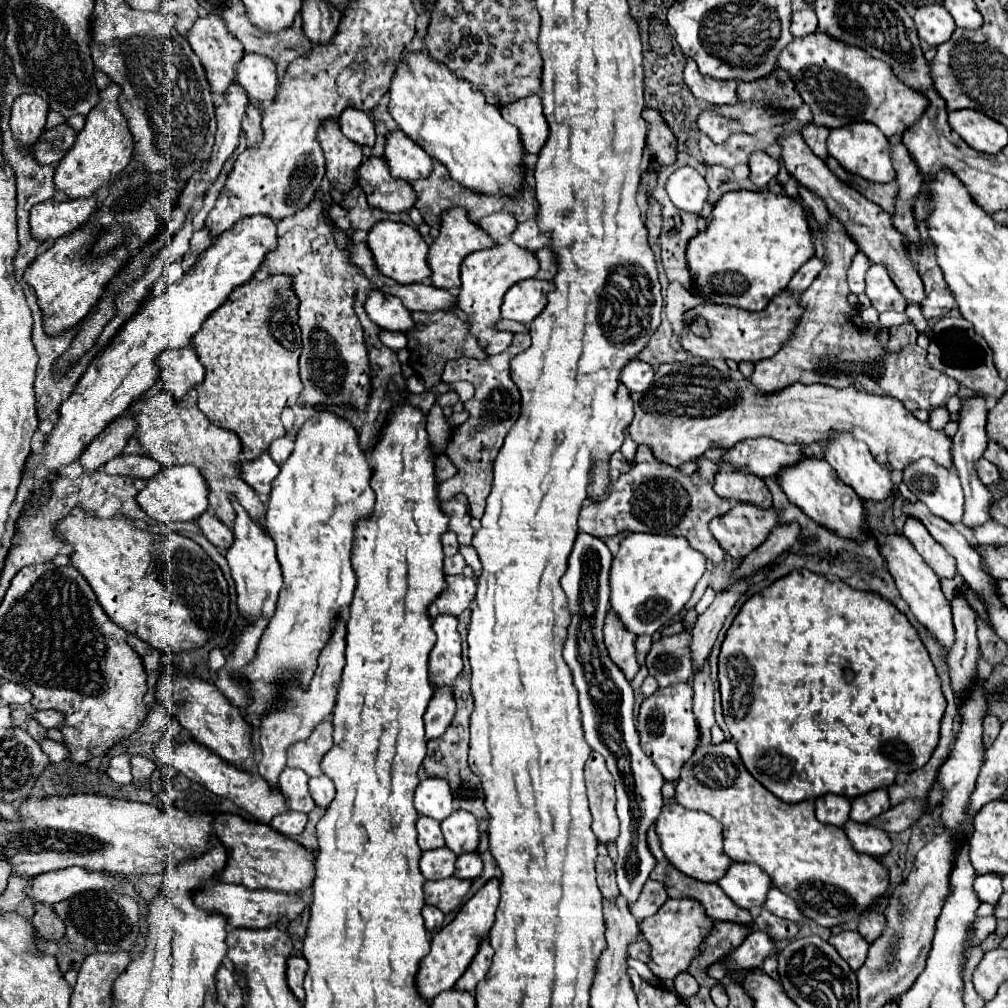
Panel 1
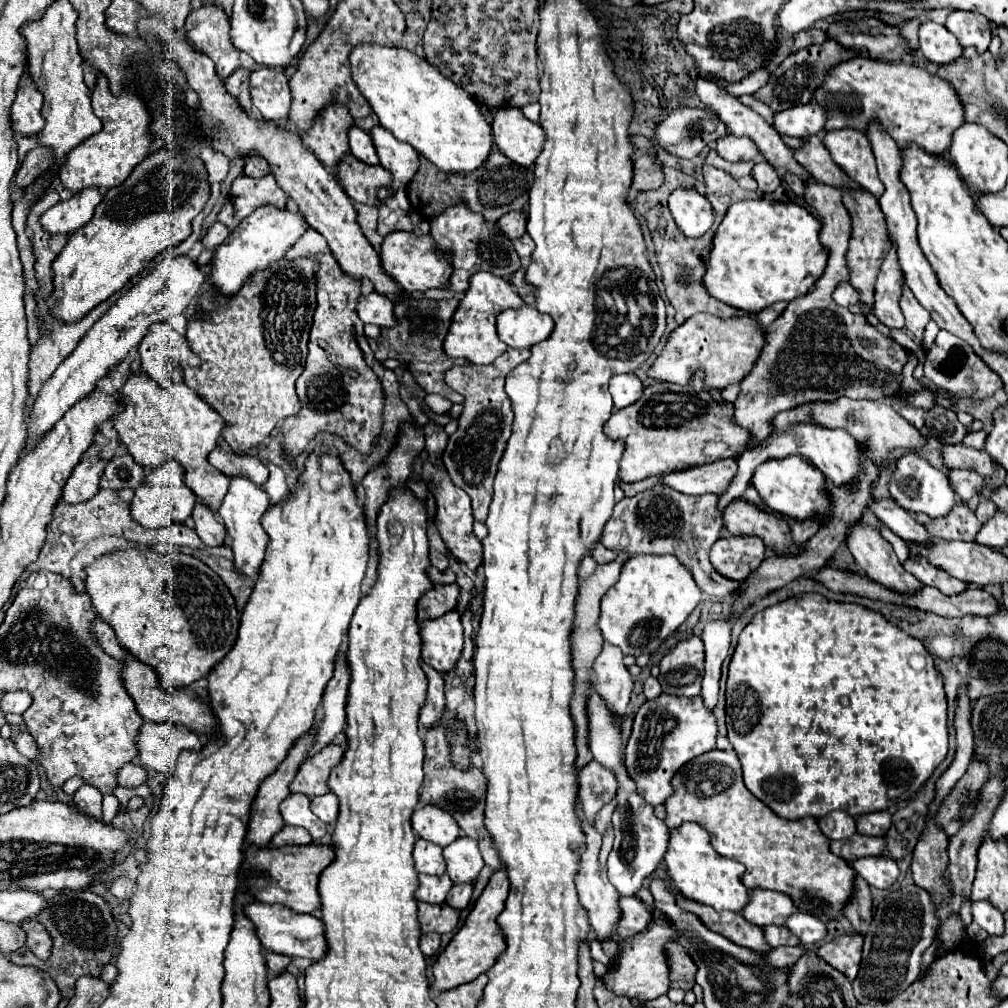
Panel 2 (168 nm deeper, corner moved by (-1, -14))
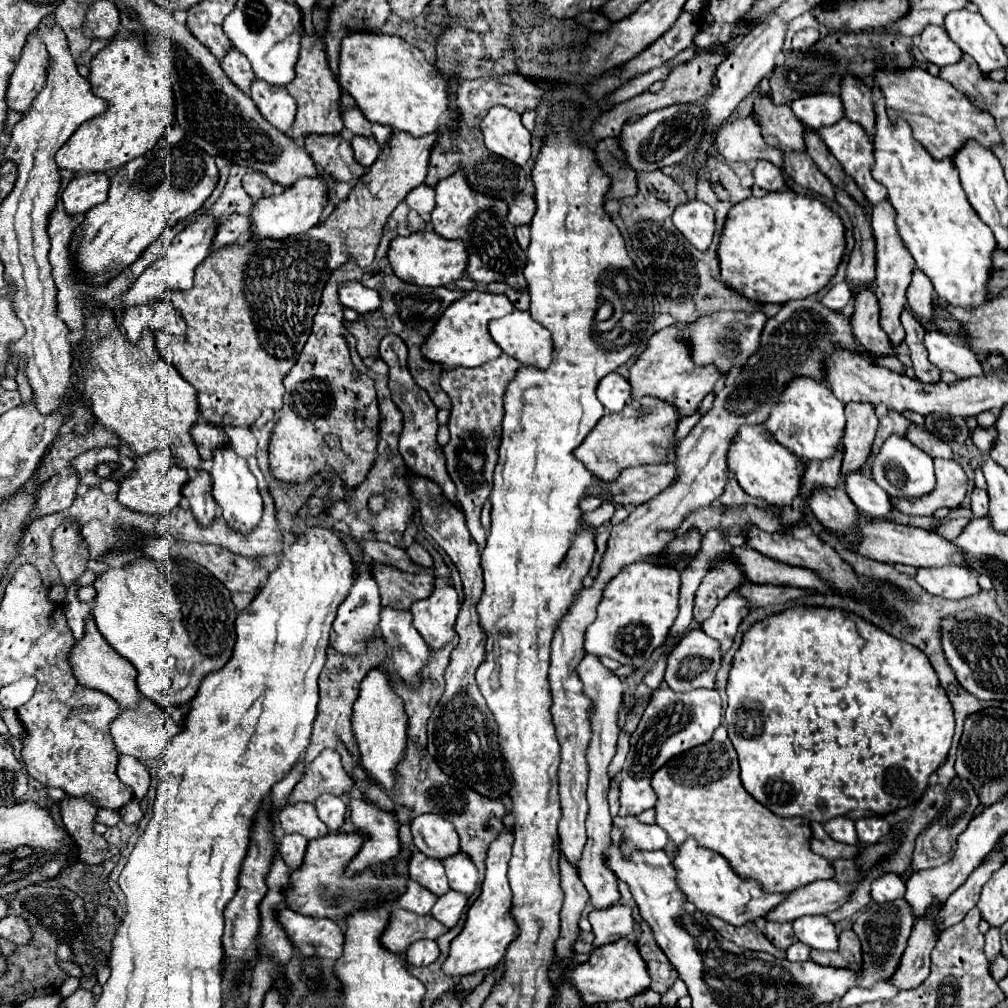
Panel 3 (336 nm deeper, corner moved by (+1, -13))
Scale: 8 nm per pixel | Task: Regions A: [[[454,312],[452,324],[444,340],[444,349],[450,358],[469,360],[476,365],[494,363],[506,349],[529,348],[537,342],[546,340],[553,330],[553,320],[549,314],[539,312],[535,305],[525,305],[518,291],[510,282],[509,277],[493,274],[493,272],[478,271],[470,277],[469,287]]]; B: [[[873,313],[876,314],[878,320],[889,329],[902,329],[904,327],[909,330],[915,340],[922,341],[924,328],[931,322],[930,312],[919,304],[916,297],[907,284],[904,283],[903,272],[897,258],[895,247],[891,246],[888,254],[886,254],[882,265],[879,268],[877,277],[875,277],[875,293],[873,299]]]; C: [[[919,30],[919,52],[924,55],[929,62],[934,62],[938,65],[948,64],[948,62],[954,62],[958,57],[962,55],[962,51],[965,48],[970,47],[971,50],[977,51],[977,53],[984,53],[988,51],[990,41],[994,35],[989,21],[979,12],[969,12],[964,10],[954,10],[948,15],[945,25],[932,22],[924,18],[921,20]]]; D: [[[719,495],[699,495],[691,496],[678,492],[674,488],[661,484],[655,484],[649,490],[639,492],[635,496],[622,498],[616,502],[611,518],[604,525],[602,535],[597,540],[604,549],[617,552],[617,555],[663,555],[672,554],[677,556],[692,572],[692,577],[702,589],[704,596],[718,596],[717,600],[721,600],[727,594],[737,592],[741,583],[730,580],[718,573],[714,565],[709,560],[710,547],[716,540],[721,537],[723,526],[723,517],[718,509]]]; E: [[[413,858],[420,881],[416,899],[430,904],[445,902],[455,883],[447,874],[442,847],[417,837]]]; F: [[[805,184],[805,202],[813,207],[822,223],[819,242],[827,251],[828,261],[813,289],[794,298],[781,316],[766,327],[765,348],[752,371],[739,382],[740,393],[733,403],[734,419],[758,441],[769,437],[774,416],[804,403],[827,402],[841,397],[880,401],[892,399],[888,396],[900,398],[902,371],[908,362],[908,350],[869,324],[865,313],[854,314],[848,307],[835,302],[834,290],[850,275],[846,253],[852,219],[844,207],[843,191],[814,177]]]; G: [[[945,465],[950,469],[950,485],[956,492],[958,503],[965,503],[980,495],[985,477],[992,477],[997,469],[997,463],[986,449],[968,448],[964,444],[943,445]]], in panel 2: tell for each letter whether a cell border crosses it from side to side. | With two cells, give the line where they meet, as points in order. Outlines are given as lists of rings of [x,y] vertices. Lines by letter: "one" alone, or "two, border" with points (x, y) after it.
A: two, border (525, 305), (517, 308), (507, 307), (496, 319), (495, 328), (497, 335), (509, 346)
B: two, border (903, 282), (898, 296), (898, 305), (901, 309), (905, 326)
C: two, border (945, 25), (955, 37), (963, 48)
D: one
E: two, border (446, 873), (444, 872), (439, 876), (419, 874)
F: one
G: two, border (950, 469), (971, 469), (985, 476)

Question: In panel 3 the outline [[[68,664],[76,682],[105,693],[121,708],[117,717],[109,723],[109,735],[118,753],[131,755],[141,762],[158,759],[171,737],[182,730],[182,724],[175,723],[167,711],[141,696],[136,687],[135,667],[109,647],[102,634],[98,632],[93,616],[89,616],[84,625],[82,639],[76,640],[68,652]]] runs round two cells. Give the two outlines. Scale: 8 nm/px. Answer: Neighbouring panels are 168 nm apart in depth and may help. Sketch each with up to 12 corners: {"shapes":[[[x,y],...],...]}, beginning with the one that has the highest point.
{"shapes":[[[93,616],[68,652],[81,686],[120,708],[141,694],[132,663],[109,647]],[[141,696],[109,723],[118,753],[158,759],[182,730]]]}

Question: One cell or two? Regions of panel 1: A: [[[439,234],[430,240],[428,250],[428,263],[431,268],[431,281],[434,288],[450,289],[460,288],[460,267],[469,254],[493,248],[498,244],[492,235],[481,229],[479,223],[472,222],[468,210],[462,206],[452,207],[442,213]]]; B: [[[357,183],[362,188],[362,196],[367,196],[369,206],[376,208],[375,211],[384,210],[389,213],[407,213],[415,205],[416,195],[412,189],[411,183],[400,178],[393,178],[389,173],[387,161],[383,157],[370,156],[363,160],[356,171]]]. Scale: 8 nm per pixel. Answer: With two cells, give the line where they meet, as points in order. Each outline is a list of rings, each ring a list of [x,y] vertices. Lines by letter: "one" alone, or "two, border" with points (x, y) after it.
A: one
B: one

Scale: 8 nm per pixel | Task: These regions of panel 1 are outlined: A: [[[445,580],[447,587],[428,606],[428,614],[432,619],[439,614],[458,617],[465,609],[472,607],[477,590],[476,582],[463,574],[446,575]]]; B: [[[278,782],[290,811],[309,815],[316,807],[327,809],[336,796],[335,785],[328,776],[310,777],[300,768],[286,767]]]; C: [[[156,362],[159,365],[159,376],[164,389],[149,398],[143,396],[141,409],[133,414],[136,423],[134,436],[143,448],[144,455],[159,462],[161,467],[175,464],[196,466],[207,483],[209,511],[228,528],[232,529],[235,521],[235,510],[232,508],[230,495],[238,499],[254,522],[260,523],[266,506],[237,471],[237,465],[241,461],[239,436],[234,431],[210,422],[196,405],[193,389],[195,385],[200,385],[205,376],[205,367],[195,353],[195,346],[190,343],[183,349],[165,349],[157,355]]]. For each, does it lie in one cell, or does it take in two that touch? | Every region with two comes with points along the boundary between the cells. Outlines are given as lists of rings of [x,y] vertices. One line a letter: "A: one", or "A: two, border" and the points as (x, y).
A: one
B: two, border (310, 777), (307, 782), (307, 788), (316, 806)
C: two, border (164, 389), (167, 389), (177, 400), (190, 393), (192, 394)

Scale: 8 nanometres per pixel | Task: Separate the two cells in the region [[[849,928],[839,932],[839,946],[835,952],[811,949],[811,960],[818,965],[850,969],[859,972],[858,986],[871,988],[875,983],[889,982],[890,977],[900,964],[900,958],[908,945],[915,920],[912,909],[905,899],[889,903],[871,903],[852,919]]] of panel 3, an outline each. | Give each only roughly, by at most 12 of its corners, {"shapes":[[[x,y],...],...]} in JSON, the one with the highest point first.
{"shapes":[[[905,899],[871,903],[849,925],[858,986],[889,982],[915,926]],[[839,932],[835,952],[811,949],[818,965],[861,972],[863,951],[858,935]]]}

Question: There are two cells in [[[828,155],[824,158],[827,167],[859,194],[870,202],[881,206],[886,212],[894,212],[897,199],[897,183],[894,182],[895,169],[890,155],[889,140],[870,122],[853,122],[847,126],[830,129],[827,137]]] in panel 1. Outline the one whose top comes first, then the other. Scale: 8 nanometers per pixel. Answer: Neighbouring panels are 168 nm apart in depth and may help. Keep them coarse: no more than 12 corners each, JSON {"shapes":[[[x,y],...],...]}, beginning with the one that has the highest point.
{"shapes":[[[870,122],[830,129],[828,155],[865,181],[893,182],[889,140]],[[830,155],[824,161],[837,178],[886,212],[894,212],[897,183],[865,181],[842,169]]]}

